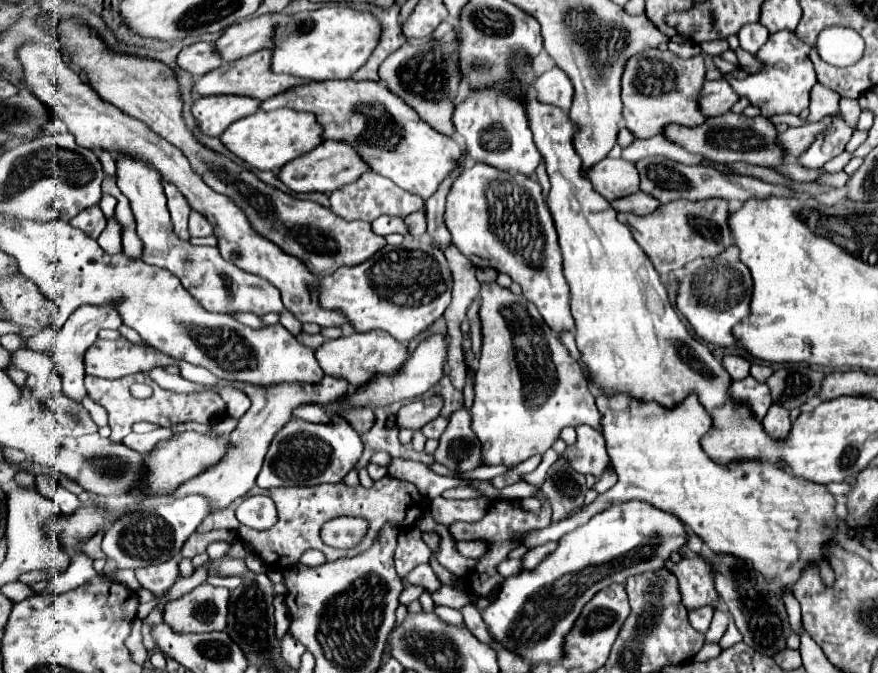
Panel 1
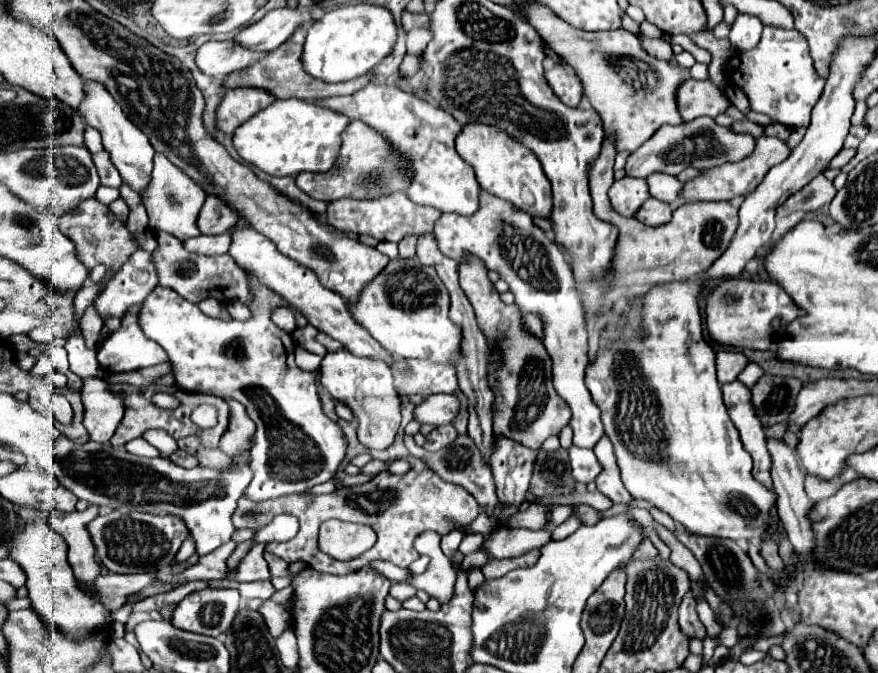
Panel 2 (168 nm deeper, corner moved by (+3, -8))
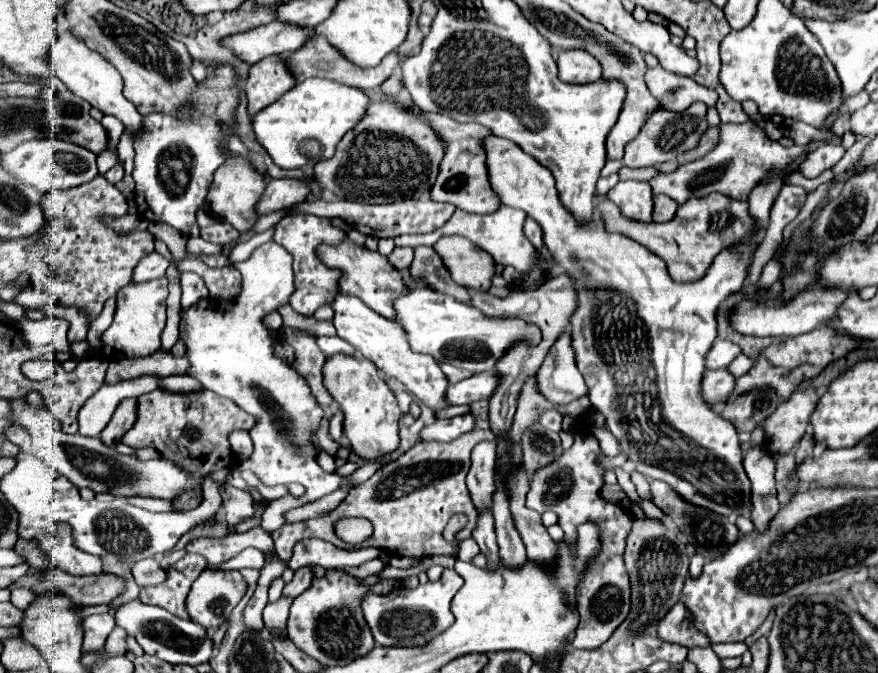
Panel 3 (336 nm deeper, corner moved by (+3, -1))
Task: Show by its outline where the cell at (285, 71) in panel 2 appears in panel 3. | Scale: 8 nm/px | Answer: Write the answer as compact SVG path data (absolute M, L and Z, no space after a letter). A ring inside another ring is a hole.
M314 36L314 40L306 42L304 48L300 48L298 52L292 52L286 56L286 62L288 62L288 68L290 72L296 76L298 82L306 80L306 78L312 78L312 76L318 76L318 78L328 78L328 80L338 80L342 84L350 84L354 88L362 88L364 92L368 90L374 90L378 88L396 68L398 64L402 62L402 58L394 52L394 54L388 54L378 66L374 68L358 68L356 64L352 64L350 60L346 60L342 56L342 52L338 52L332 44L328 44L328 40L324 36Z

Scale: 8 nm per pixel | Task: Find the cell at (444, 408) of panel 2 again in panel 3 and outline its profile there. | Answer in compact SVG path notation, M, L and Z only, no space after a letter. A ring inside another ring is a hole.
M498 372L474 374L458 384L450 384L446 392L446 402L454 406L454 404L470 404L482 398L490 398L498 388L498 384L500 384Z

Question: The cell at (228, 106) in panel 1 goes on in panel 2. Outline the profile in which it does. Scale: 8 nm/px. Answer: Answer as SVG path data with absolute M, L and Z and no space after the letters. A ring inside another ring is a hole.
M254 89L226 91L216 111L218 131L232 133L238 125L242 125L246 119L250 119L264 107L268 107L272 101L274 99L270 99L266 91L254 91Z

